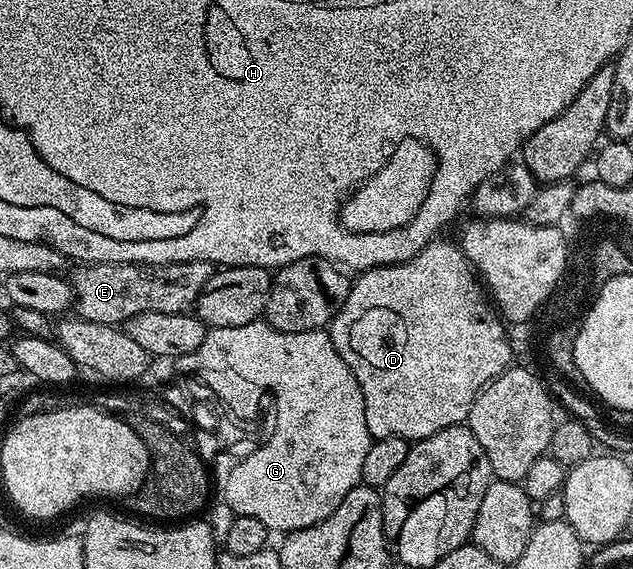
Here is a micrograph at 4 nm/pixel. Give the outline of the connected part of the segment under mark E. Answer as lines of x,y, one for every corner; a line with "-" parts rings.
210,261
198,262
164,262
162,264
139,264
134,262
97,262
83,264
78,267
75,275
70,275
69,281
74,290
74,301
77,303
78,317
93,324
119,326
127,323
131,317
143,312
186,314
196,305
206,282
211,278
213,266

